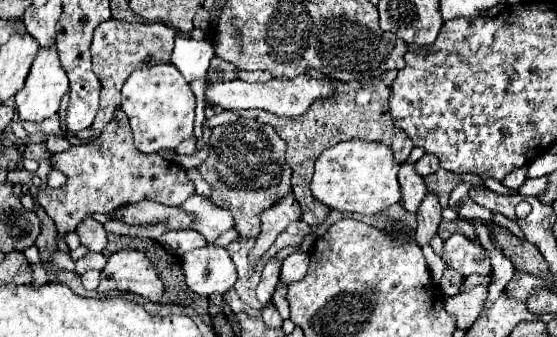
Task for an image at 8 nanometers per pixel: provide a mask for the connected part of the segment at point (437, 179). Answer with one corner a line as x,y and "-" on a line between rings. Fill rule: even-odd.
438,169
432,175
424,177
426,189
428,193
436,195
442,207
448,207
448,199
450,199
450,191
460,185
460,183
470,183
470,185
478,185
478,175
458,175
458,173
448,173
446,169

